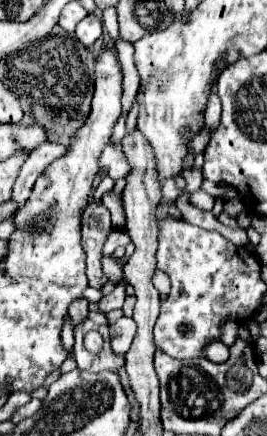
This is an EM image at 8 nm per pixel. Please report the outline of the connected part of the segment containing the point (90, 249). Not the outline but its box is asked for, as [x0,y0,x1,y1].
[82,201,110,289]

